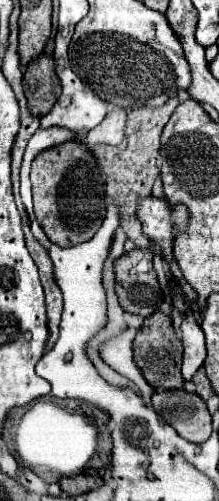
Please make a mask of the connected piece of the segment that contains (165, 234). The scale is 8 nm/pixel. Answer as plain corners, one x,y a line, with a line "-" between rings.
146,197
138,207
138,217
144,233
164,251
166,261
172,263
174,231
186,229
186,205
176,205
174,209
166,199

